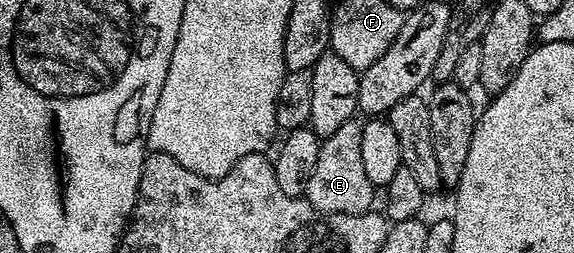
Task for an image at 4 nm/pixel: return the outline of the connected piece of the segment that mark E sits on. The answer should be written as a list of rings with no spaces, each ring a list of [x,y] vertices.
[[[358,118],[350,119],[337,133],[326,136],[319,144],[317,166],[313,177],[309,177],[306,200],[319,211],[325,213],[345,213],[360,215],[372,210],[371,203],[377,195],[377,188],[369,181],[361,162],[361,129],[363,123]]]

